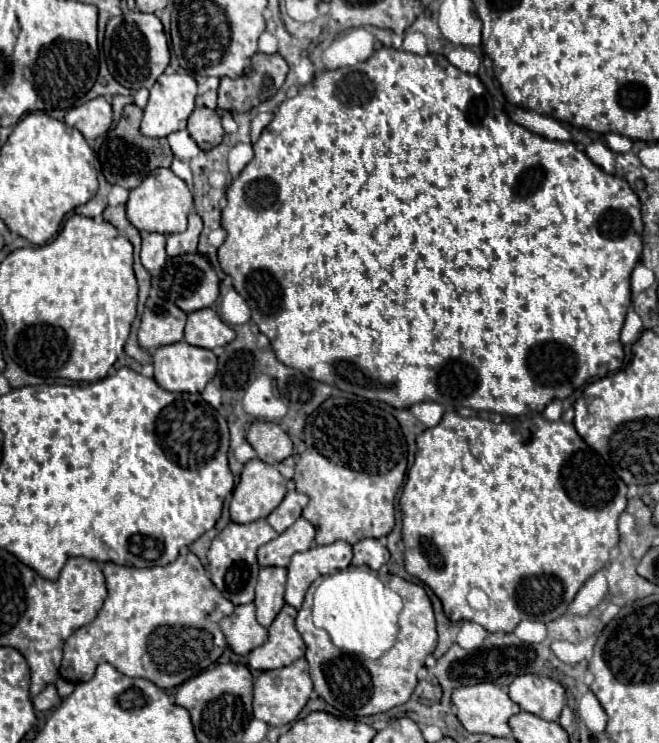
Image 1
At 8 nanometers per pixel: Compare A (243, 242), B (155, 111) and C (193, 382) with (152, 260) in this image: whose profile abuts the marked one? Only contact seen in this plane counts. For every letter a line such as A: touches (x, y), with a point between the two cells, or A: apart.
A: apart
B: apart
C: apart

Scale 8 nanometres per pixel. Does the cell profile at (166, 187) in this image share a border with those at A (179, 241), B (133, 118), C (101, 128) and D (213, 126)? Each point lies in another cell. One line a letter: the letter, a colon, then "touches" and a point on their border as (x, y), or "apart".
A: touches (186, 225)
B: touches (148, 175)
C: apart
D: apart

